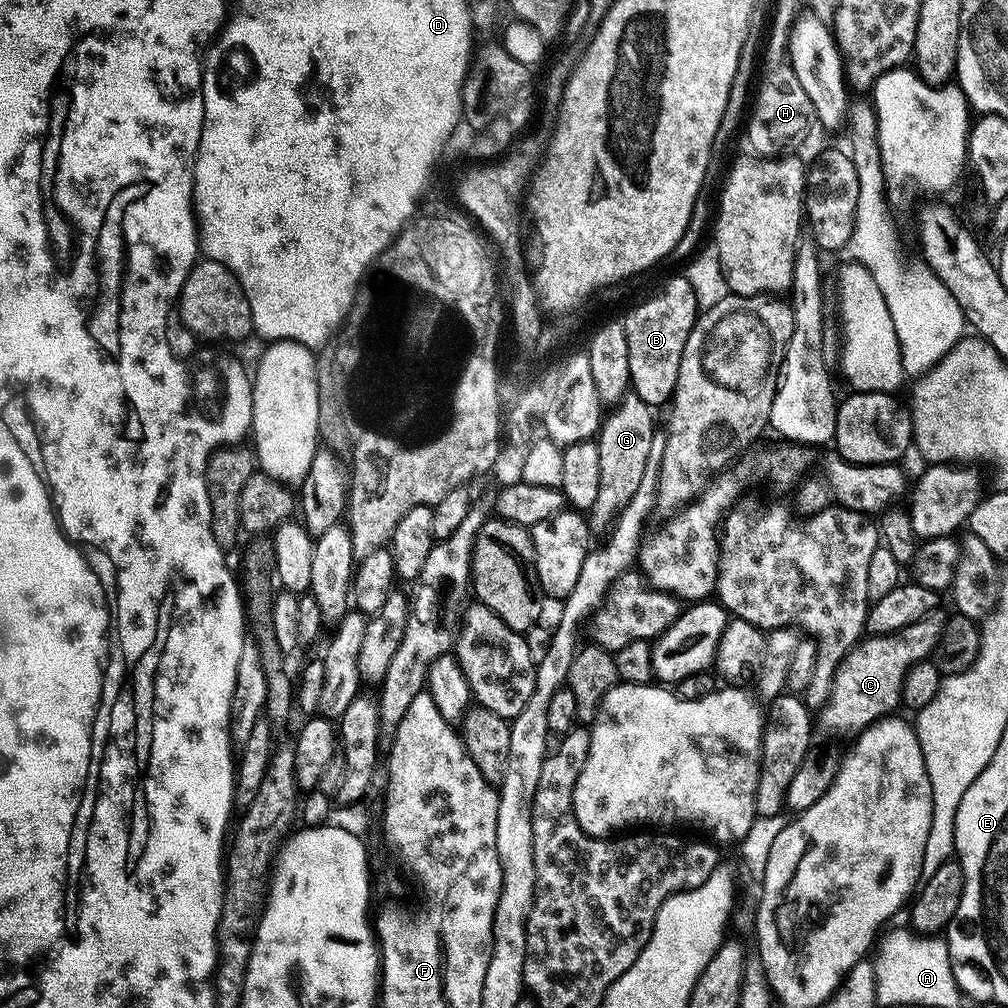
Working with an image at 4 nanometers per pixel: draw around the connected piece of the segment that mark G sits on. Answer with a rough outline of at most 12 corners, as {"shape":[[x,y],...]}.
{"shape":[[625,395],[600,425],[589,533],[607,533],[653,459],[654,410]]}

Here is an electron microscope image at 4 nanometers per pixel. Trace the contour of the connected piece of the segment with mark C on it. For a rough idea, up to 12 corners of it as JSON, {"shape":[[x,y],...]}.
{"shape":[[937,610],[850,649],[819,709],[851,737],[901,707],[909,666],[931,657]]}

